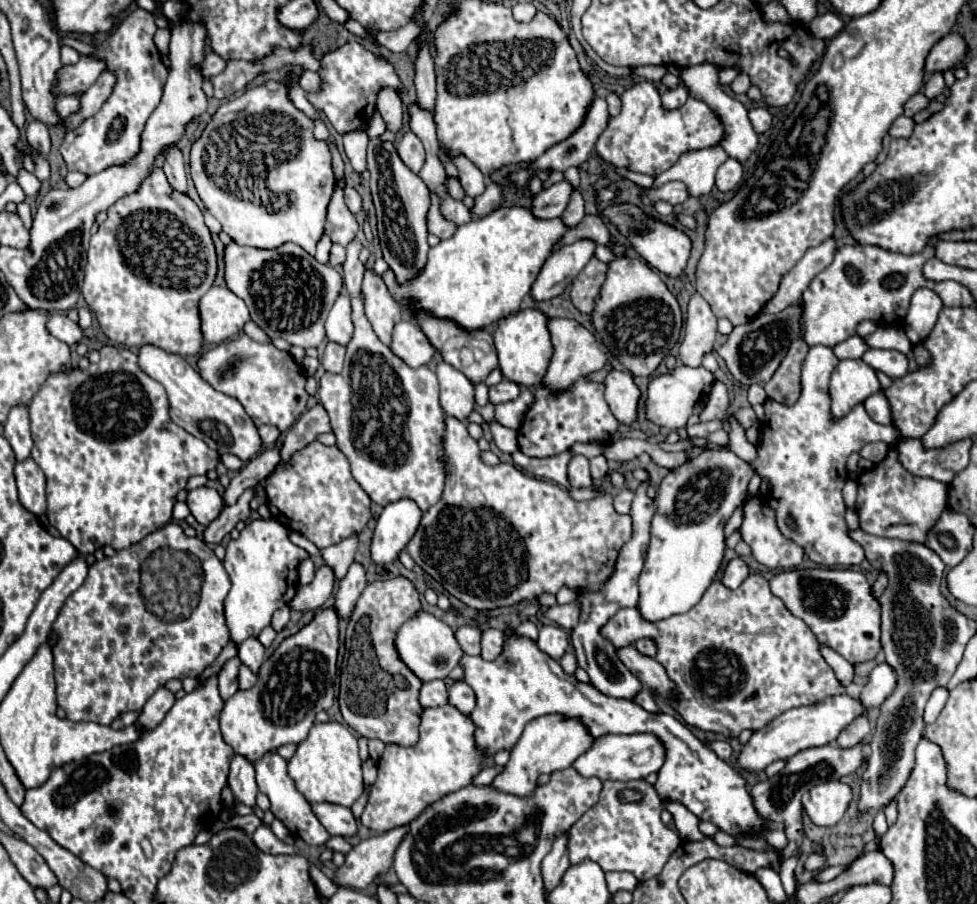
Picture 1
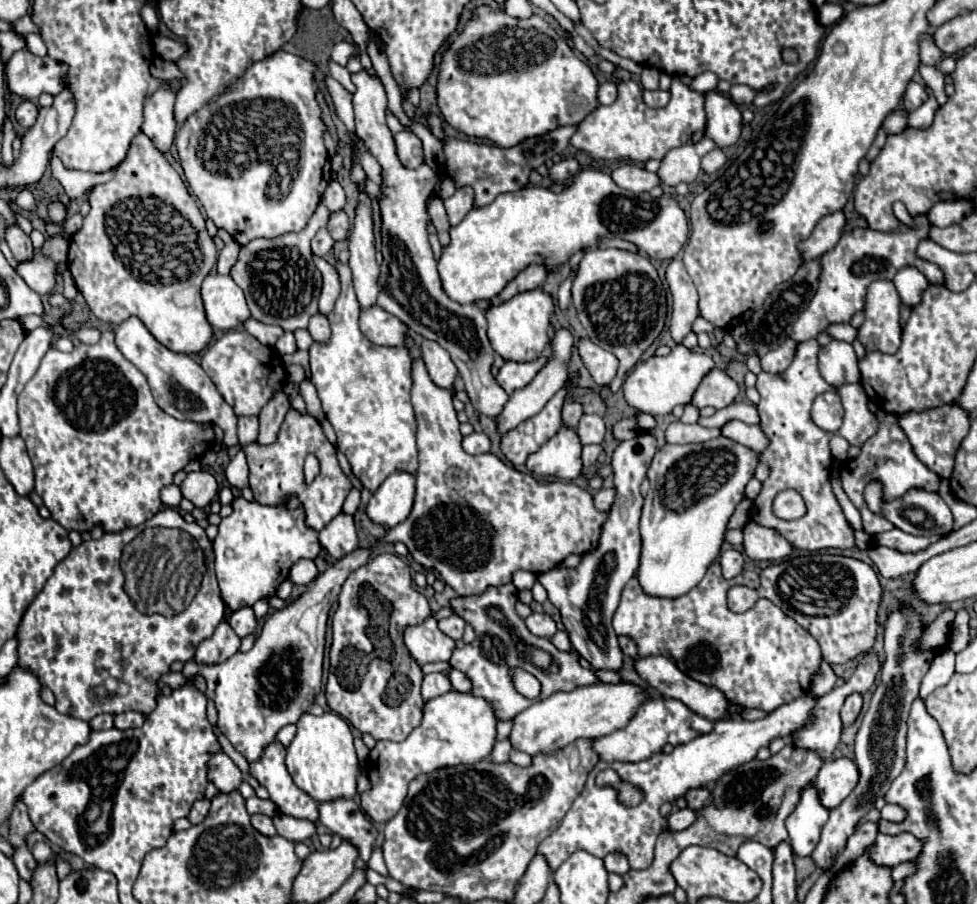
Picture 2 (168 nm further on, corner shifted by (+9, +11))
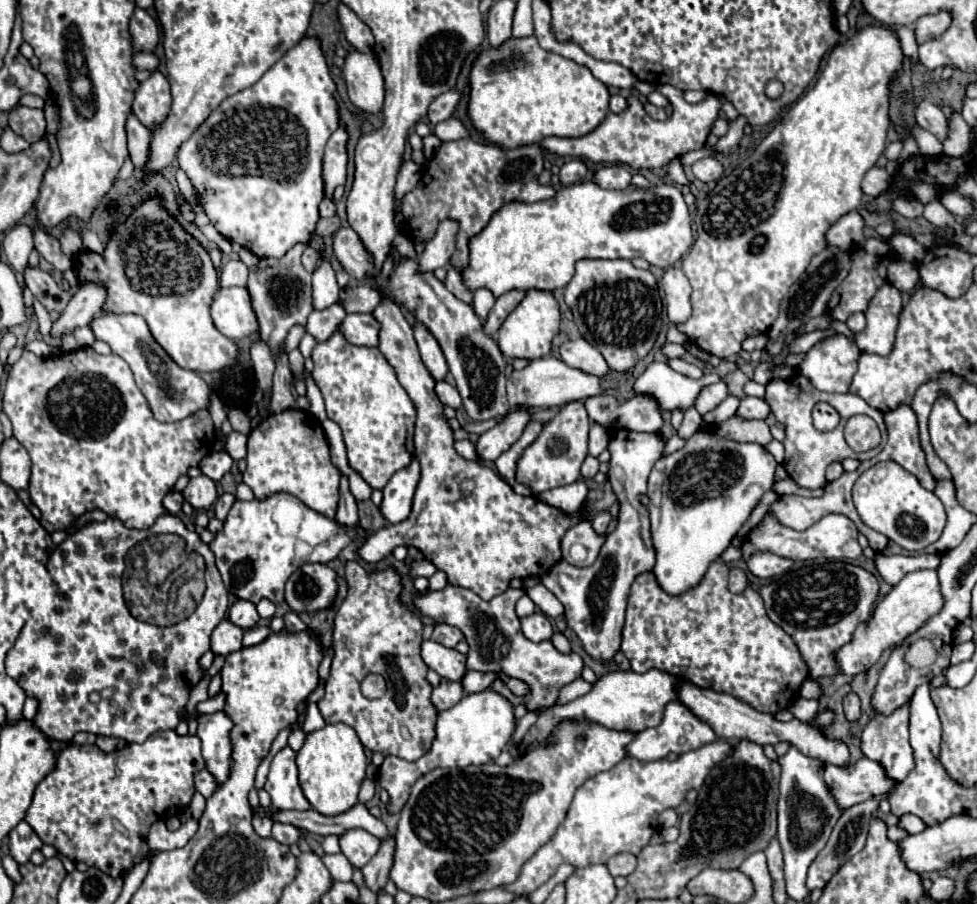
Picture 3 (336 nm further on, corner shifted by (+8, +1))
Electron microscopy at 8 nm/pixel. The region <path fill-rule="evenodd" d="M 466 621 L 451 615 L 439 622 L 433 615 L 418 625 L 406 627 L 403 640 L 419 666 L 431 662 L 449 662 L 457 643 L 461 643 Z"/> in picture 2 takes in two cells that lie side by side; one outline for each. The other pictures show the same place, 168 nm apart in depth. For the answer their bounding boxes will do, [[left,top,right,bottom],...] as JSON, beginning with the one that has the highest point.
[[403,615,457,666],[438,615,466,643]]

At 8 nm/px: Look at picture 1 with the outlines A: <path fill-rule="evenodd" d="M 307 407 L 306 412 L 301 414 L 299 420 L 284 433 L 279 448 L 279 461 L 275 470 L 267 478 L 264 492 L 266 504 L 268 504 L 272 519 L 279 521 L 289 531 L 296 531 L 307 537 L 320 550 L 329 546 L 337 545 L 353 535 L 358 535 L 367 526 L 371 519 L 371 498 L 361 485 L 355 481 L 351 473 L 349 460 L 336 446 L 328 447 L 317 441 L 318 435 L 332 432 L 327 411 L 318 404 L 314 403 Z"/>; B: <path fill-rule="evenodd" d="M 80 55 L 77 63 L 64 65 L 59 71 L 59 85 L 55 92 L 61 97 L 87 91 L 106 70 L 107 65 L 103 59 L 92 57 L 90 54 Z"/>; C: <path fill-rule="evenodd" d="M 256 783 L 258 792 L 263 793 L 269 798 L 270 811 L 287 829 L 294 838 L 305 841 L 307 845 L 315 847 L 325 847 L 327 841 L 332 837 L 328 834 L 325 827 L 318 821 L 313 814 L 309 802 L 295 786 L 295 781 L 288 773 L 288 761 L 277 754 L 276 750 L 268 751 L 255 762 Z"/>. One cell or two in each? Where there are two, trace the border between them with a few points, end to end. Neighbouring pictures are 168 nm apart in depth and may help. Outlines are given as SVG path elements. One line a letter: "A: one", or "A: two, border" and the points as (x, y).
A: two, border (316, 440), (313, 440), (301, 449), (291, 459), (290, 463), (278, 466)
B: one
C: one

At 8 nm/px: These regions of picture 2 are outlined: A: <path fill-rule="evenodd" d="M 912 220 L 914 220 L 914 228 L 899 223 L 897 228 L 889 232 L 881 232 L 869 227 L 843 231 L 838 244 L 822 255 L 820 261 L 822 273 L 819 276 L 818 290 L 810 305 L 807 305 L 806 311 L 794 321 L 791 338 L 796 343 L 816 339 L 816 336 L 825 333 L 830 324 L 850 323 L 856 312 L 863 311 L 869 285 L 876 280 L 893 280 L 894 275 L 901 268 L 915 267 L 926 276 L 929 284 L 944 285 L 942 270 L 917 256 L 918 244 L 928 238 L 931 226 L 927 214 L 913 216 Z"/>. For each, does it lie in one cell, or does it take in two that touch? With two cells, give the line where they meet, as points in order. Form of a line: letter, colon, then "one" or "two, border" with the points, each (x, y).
A: one

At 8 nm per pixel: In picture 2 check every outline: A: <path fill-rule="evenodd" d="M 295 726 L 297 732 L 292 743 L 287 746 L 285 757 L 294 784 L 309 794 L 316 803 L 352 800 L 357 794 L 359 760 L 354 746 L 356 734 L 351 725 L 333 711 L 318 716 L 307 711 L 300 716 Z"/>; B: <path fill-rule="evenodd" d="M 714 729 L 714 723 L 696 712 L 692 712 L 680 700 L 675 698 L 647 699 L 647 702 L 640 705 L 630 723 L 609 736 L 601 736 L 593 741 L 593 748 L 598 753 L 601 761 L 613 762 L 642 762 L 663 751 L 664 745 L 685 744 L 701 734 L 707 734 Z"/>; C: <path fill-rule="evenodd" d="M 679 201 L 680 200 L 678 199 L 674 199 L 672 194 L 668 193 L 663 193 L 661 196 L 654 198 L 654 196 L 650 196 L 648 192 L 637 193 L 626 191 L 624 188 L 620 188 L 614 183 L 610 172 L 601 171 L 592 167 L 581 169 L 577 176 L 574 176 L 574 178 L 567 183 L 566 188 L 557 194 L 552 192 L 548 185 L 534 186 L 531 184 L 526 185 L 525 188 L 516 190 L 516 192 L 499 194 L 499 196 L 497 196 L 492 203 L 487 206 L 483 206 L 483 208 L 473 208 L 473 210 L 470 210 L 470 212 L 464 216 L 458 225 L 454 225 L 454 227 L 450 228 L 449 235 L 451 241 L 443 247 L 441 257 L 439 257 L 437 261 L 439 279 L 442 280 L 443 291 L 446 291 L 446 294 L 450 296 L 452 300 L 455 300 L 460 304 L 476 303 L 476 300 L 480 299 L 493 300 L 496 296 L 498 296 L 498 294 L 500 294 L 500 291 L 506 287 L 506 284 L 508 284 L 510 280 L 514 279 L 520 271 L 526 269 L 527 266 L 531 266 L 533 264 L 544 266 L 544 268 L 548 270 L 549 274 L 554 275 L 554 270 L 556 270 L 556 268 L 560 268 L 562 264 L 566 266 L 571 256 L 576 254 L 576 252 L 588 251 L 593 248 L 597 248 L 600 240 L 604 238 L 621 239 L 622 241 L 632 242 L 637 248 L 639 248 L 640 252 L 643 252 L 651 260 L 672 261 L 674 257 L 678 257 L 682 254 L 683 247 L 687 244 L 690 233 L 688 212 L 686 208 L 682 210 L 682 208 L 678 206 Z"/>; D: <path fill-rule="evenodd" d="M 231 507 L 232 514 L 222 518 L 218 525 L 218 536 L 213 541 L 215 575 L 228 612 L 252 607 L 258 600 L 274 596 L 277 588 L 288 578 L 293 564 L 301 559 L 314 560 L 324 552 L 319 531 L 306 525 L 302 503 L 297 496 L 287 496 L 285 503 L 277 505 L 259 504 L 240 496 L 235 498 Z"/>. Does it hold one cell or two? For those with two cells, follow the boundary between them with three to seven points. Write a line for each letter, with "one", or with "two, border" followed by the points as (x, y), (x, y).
A: one
B: one
C: one
D: one

